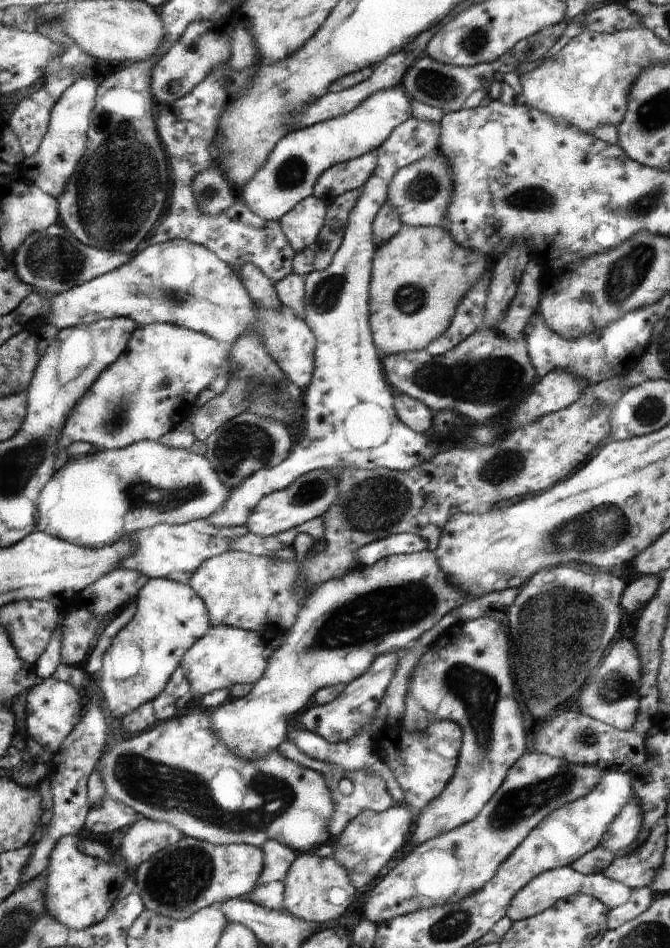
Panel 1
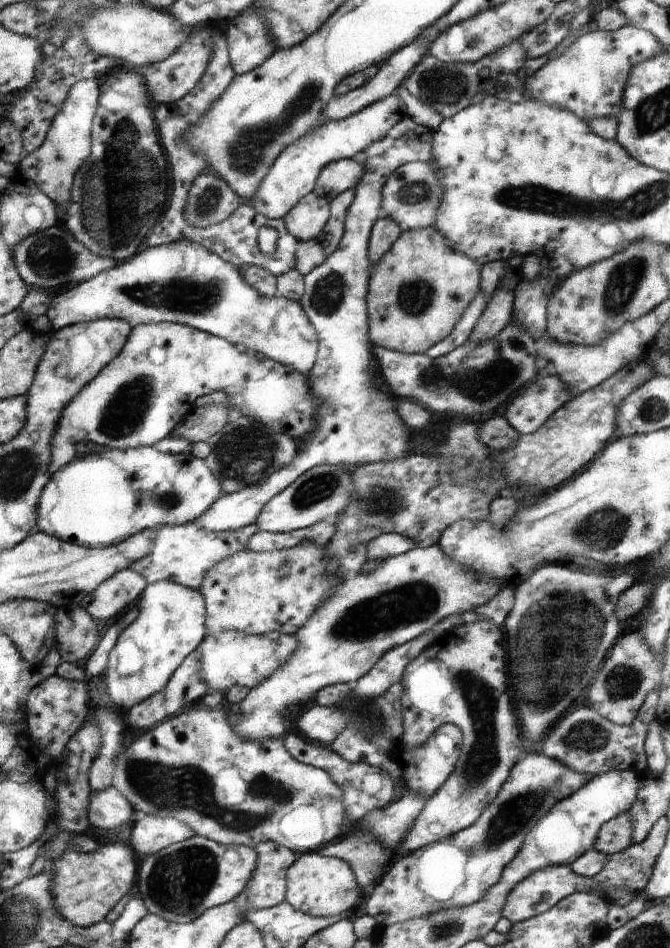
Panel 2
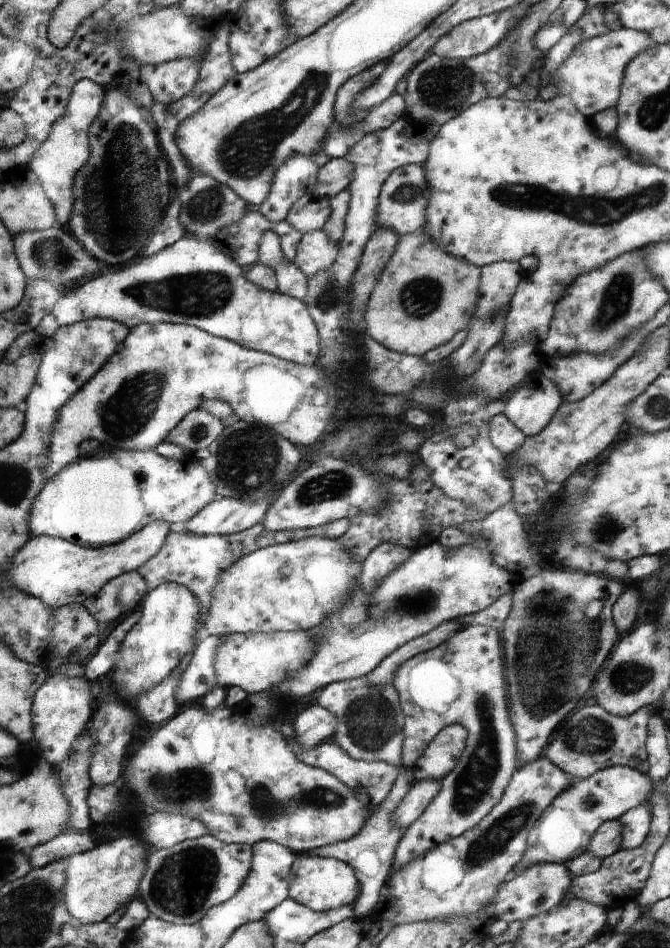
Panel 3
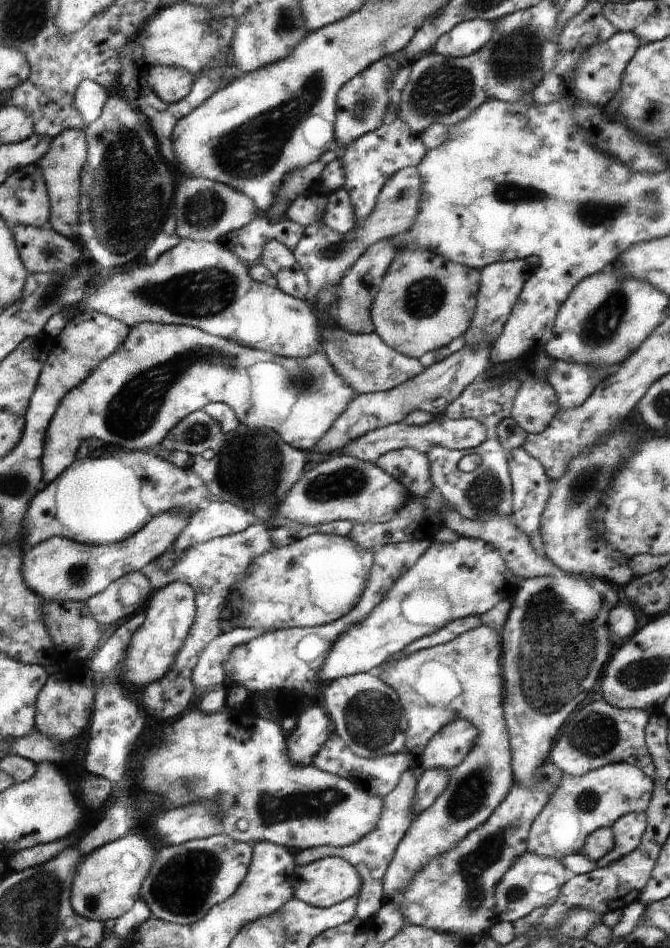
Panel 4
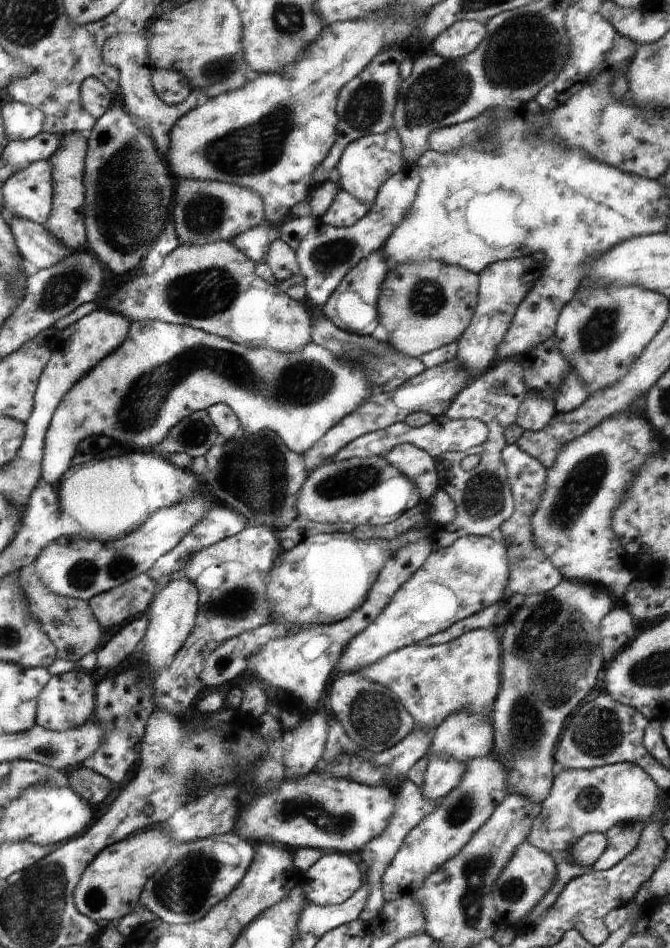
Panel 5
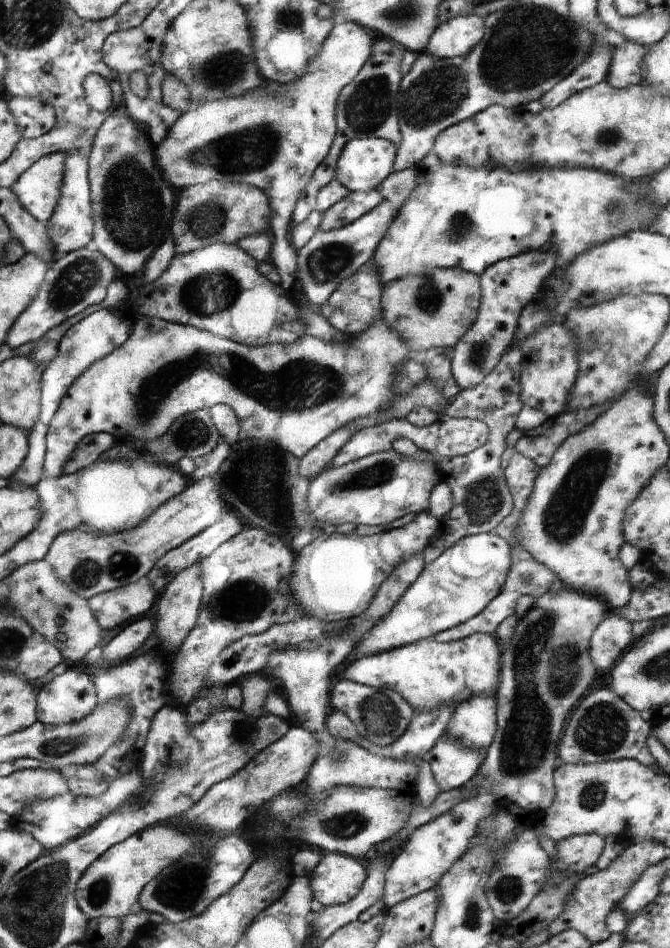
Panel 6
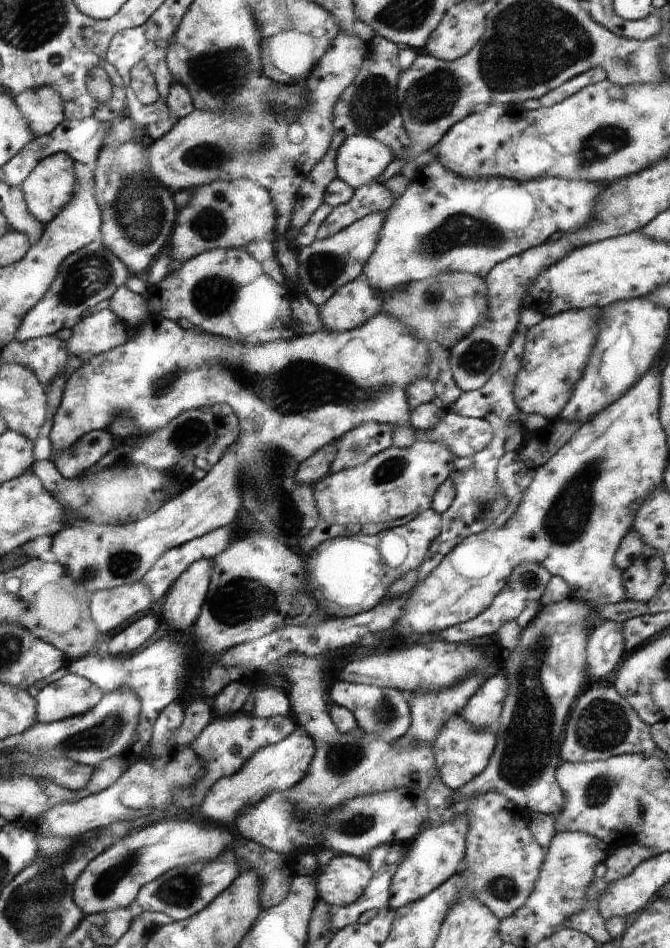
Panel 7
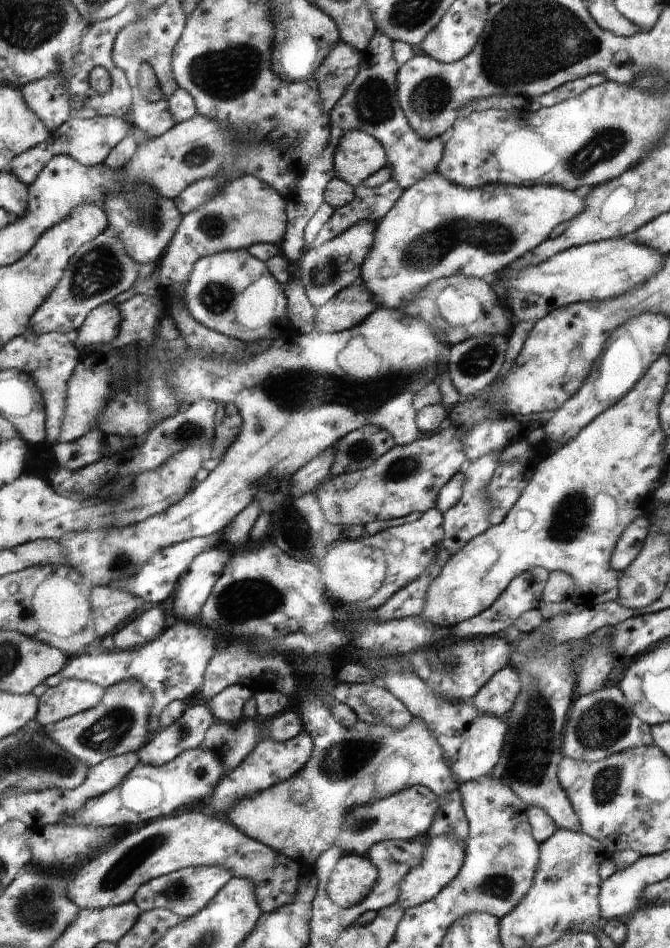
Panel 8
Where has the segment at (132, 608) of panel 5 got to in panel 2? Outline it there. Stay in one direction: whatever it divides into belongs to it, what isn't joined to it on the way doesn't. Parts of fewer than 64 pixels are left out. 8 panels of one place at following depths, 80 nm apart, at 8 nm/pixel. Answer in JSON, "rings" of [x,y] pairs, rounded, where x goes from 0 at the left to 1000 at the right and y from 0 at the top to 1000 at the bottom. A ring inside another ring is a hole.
{"rings":[[[185,600],[125,629],[118,638],[145,656],[164,654],[182,648],[218,620],[221,612],[213,607]]]}

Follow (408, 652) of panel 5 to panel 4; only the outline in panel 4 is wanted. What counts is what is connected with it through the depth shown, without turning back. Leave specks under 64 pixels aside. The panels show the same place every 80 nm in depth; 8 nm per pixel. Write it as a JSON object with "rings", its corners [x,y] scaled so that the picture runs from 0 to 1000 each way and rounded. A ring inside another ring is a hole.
{"rings":[[[719,658],[676,673],[672,677],[600,691],[593,695],[581,695],[563,706],[566,710],[561,713],[593,730],[599,744],[604,746],[610,765],[609,773],[606,773],[609,781],[604,783],[604,787],[622,803],[630,797],[634,787],[654,774],[654,771],[675,761],[696,758],[716,771],[712,774],[712,786],[707,786],[700,793],[701,800],[696,800],[696,804],[690,803],[690,808],[682,808],[684,812],[670,812],[669,832],[663,832],[663,835],[658,835],[658,839],[639,852],[619,861],[612,873],[594,889],[572,926],[576,946],[585,946],[604,940],[616,926],[622,925],[622,920],[628,919],[643,907],[676,896],[700,878],[716,869],[722,869],[731,859],[740,854],[740,850],[755,842],[767,826],[764,787],[758,783],[758,773],[748,749],[752,730],[746,730],[746,726],[749,726],[746,675],[737,664]]]}

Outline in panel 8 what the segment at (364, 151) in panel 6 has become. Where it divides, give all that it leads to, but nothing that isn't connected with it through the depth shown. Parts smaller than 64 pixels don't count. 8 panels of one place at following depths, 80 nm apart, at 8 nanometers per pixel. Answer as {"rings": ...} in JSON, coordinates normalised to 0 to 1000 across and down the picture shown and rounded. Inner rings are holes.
{"rings":[[[521,137],[507,147],[499,162],[501,187],[527,197],[578,175],[575,155],[546,138]]]}

